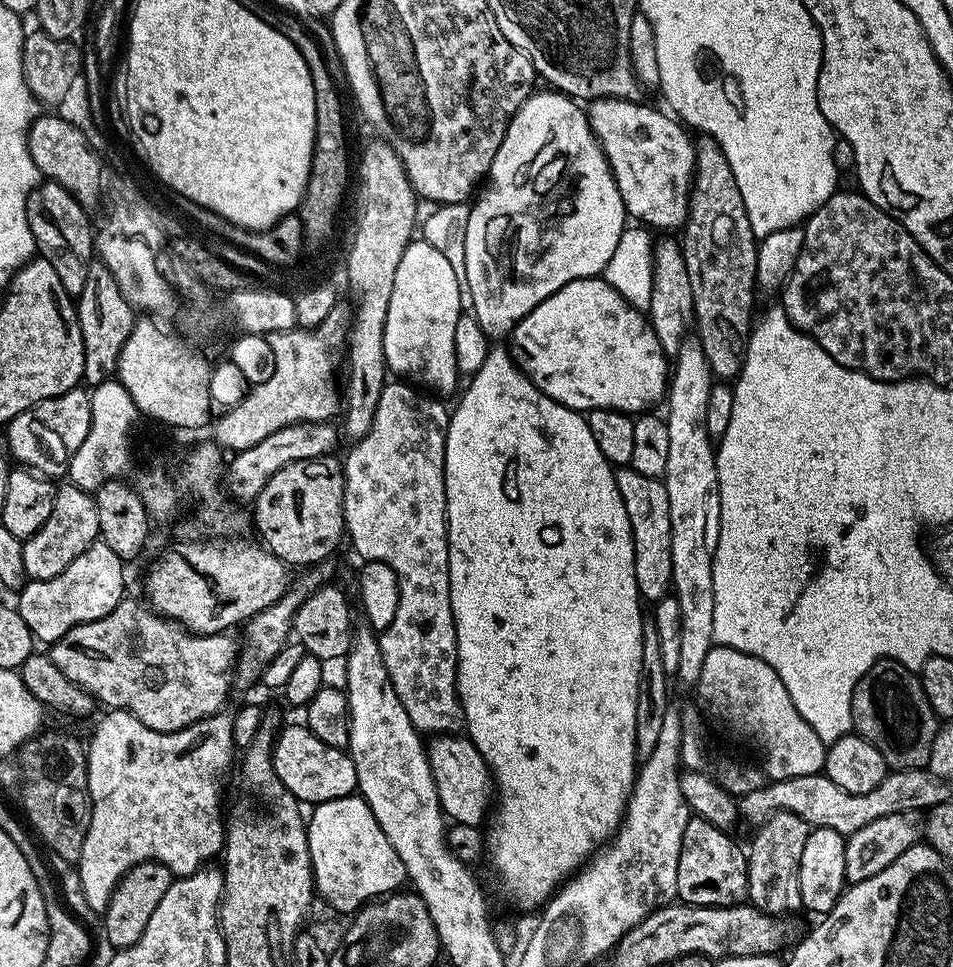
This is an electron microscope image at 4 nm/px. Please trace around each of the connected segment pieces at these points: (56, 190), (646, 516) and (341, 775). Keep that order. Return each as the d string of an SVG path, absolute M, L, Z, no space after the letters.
M55 182L37 184L30 198L26 198L26 218L34 234L37 253L48 260L50 266L54 266L54 271L58 273L58 279L62 281L66 294L70 294L73 298L79 298L82 294L82 286L86 286L88 265L94 260L94 230L90 224L88 226L88 216L86 209L62 185Z
M631 466L617 467L615 469L615 474L616 481L618 482L618 490L622 494L622 502L626 502L626 515L630 518L630 530L632 531L632 537L634 538L634 578L638 582L638 590L640 591L641 597L643 597L645 601L649 600L649 602L655 602L662 597L669 595L672 587L672 559L670 558L670 497L666 494L666 486L664 485L663 479L642 474Z
M303 723L288 724L279 729L276 733L276 744L272 748L272 761L274 762L274 774L286 786L290 795L295 796L297 800L308 806L315 806L320 803L330 802L331 799L351 796L357 791L356 771L354 762L347 751L334 746L326 746L322 738L314 738L314 734Z

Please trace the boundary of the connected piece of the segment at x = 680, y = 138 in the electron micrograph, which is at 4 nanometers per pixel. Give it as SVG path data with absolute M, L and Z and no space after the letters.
M602 98L587 105L588 125L608 159L618 194L622 194L624 211L633 221L649 229L679 229L688 219L688 199L692 196L692 178L696 174L696 145L689 129L679 119L673 118L667 111L659 112L645 102Z

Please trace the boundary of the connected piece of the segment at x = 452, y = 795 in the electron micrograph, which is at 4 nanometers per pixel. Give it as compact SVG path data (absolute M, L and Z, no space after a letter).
M460 734L437 735L427 741L426 751L445 817L452 824L483 825L494 804L494 781L482 754L478 754L471 740Z

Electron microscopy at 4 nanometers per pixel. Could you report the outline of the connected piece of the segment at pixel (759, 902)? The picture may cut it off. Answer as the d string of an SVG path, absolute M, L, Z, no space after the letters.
M779 810L773 811L772 817L766 821L765 824L759 825L755 829L756 837L752 840L752 852L751 848L750 851L747 853L748 857L748 900L750 901L752 907L757 908L758 910L762 910L766 914L770 914L771 916L782 916L787 917L789 914L788 912L800 912L803 909L804 904L802 902L802 895L801 895L801 883L799 882L799 866L801 865L802 861L802 850L806 847L806 840L807 836L810 831L810 826L805 820L802 819L798 814L794 814L793 812L782 812Z

